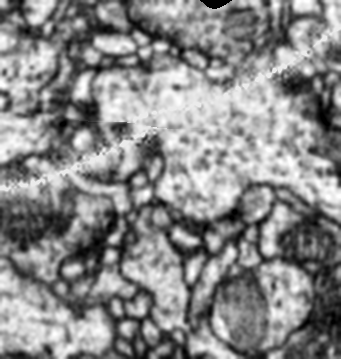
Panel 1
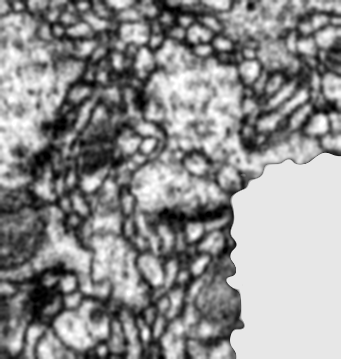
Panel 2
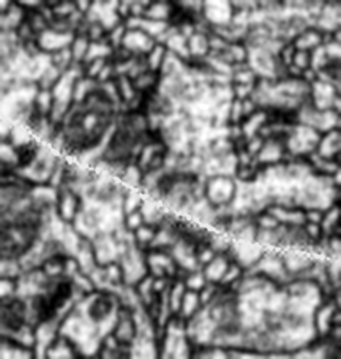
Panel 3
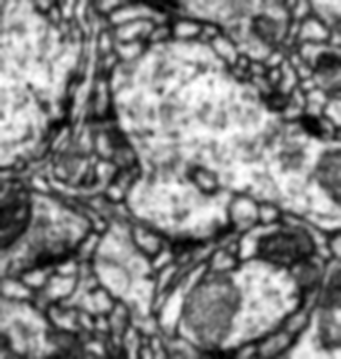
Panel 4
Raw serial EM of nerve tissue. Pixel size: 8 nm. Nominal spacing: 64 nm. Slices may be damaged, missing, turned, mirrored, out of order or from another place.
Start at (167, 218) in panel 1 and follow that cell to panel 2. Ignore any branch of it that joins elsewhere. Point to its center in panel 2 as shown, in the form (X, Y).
(150, 265)

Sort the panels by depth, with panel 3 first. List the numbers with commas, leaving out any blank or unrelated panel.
3, 2, 4, 1

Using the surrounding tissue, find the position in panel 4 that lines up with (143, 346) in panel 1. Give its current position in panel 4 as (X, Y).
(125, 354)

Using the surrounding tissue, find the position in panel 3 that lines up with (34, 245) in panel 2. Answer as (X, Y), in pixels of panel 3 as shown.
(33, 233)

